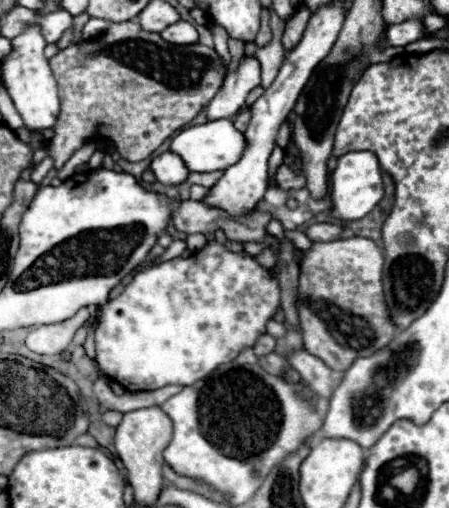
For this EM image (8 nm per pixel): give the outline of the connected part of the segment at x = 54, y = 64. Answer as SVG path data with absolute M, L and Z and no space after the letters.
M136 20L110 24L108 32L98 40L82 40L70 44L54 58L50 58L50 68L58 82L60 114L54 126L54 138L46 144L46 150L54 160L56 170L60 170L78 148L98 138L98 134L102 134L106 140L112 140L118 154L128 162L140 162L148 158L166 138L184 128L216 96L228 72L214 48L208 48L204 44L168 44L160 38L160 34L144 32Z

